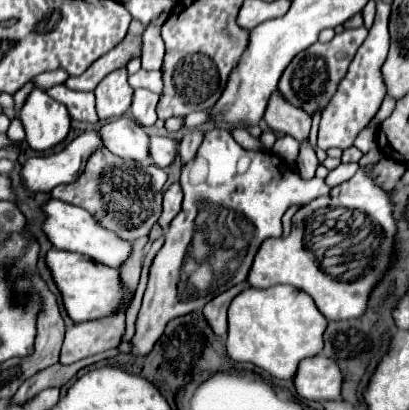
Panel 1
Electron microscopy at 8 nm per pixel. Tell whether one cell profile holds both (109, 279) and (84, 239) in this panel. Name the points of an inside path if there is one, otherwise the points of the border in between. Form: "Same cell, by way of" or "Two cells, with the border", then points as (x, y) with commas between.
Two cells, with the border (53, 248), (72, 251), (73, 253), (82, 253), (94, 259), (97, 263), (104, 263), (109, 267), (120, 269)

